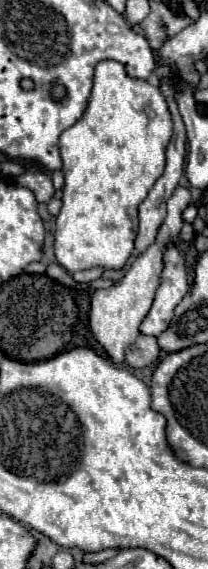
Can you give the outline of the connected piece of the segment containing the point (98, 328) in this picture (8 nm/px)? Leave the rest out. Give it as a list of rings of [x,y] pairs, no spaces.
[[[178,187],[174,191],[174,195],[168,199],[168,215],[162,221],[162,225],[158,227],[154,243],[134,259],[134,263],[124,273],[124,277],[120,279],[118,285],[114,285],[110,289],[96,289],[90,295],[92,297],[92,303],[90,303],[92,305],[92,309],[90,309],[90,329],[92,329],[94,337],[98,339],[98,343],[112,357],[114,363],[124,361],[126,347],[132,345],[136,341],[136,337],[140,335],[138,325],[142,323],[142,319],[150,311],[150,305],[154,301],[154,293],[156,293],[156,289],[160,285],[160,273],[164,269],[164,251],[166,251],[168,245],[178,241],[180,229],[184,225],[182,211],[188,205],[190,205],[190,191],[186,187]]]

